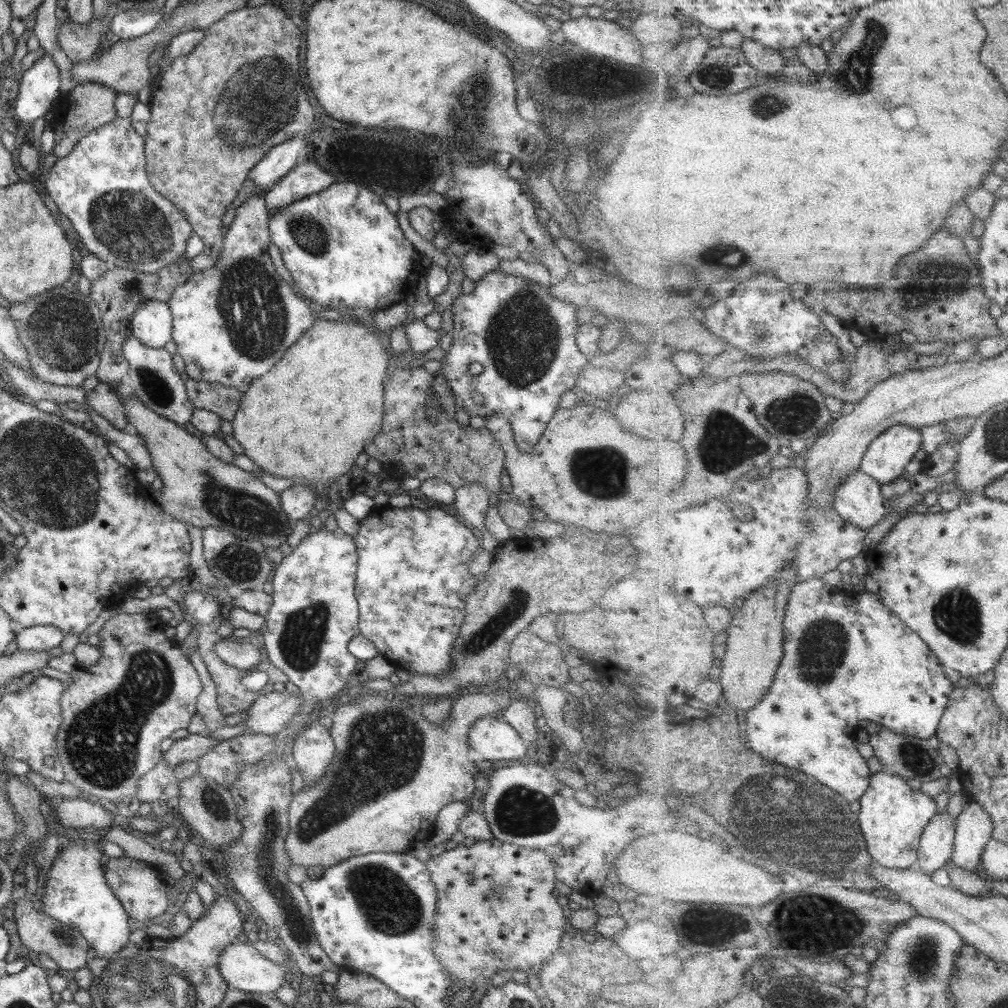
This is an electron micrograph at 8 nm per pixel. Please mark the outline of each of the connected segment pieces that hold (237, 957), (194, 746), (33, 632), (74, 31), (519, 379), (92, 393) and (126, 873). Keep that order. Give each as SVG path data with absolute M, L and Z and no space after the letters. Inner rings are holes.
M244 940L228 944L222 950L219 955L218 969L225 982L230 984L233 989L259 995L273 996L275 990L281 988L284 982L288 982L291 976L288 962L274 963L267 960L258 953L255 947Z
M193 734L175 740L171 747L162 753L162 758L171 768L181 761L196 761L205 751L211 750L218 742L211 740L206 734Z
M31 626L15 634L15 643L21 652L45 652L59 646L63 638L55 626Z
M109 16L93 18L86 25L65 21L56 32L57 44L73 64L85 62L99 49L101 36L109 27Z
M500 270L491 271L489 274L485 274L478 281L474 282L473 290L468 294L459 294L459 296L453 299L451 306L451 316L453 321L453 327L451 332L450 346L444 355L441 357L440 361L431 366L431 375L441 376L445 380L445 384L449 386L449 392L453 397L453 404L456 408L462 408L468 414L468 416L481 416L481 418L487 418L488 416L500 416L504 418L506 423L512 432L512 437L514 440L514 447L519 452L529 452L537 441L540 439L543 430L545 430L545 424L553 412L557 410L559 397L565 390L573 390L575 388L576 374L580 371L581 366L583 366L588 360L584 357L577 345L575 344L575 335L577 334L578 328L580 327L577 323L575 317L575 308L570 302L563 302L562 300L555 300L550 297L548 293L549 286L541 286L536 282L531 282L530 280L525 280L524 278L515 278L514 276L509 276L508 274L503 274ZM471 362L477 362L481 364L482 372L477 375L469 375L466 373L467 366Z
M97 383L96 386L84 394L85 403L93 409L101 418L122 431L125 428L126 413L118 396L111 390L111 384Z
M129 857L105 858L103 880L110 886L115 898L121 903L125 914L137 922L154 920L167 908L168 888L162 883L161 871L146 861Z

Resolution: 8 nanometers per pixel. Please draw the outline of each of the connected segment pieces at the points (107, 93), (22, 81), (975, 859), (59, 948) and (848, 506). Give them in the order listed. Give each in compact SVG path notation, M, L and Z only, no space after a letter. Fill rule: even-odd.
M97 83L76 84L71 92L60 98L54 108L55 117L50 122L55 140L53 140L53 155L65 158L73 150L73 146L91 130L111 122L115 118L114 98L117 93L104 85Z
M43 53L26 71L23 71L21 77L19 77L17 91L13 93L14 118L18 120L19 124L25 128L30 128L34 120L43 116L49 110L49 107L53 106L54 98L59 95L59 83L58 68L47 53Z
M969 799L955 824L953 864L977 874L985 847L993 839L994 825L991 815L977 801Z
M25 898L16 899L13 906L13 918L17 926L17 934L22 942L25 952L33 954L48 954L58 968L63 970L77 970L85 967L87 962L87 950L90 948L87 941L74 928L61 926L56 920L47 916L42 911L35 911L31 901Z
M861 469L852 472L834 492L834 509L865 532L879 524L887 510L881 483Z

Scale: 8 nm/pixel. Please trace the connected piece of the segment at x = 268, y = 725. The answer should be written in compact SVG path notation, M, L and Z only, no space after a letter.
M272 690L259 696L248 708L247 719L241 722L246 726L243 734L275 735L289 723L304 702L301 693L277 692Z

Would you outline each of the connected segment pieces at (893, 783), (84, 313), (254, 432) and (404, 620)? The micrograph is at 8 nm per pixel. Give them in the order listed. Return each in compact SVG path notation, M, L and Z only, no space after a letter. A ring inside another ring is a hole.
M879 771L871 775L869 790L860 798L861 828L875 863L893 869L911 869L917 865L920 840L929 821L939 812L932 795L913 790L899 775Z
M57 285L47 292L12 304L7 311L34 374L49 384L78 387L86 376L94 374L100 357L108 351L101 314L89 298L69 286Z
M343 317L337 321L327 321L315 318L313 324L281 355L281 358L273 363L269 370L260 377L253 379L245 392L241 395L241 401L237 411L230 420L232 422L232 436L237 444L243 448L244 455L258 466L260 470L271 476L288 478L289 480L307 480L307 482L325 482L327 479L337 479L349 473L357 454L363 451L363 447L374 434L380 430L383 413L382 388L385 380L385 369L392 353L378 341L378 332L369 325L361 324L355 320Z
M388 505L377 506L373 512L358 521L357 533L352 536L355 550L357 553L357 562L355 569L355 601L358 606L358 620L357 631L366 639L369 640L373 647L377 650L378 655L383 656L387 661L391 662L395 668L401 671L407 671L410 674L417 675L429 675L429 676L441 676L443 673L448 673L451 669L451 647L453 640L459 637L459 629L463 625L463 619L465 619L465 597L473 591L473 587L476 584L476 577L469 574L468 562L469 559L476 554L480 549L479 540L469 531L469 529L462 525L458 519L455 518L455 514L449 509L434 508L418 509L416 507L391 507Z

